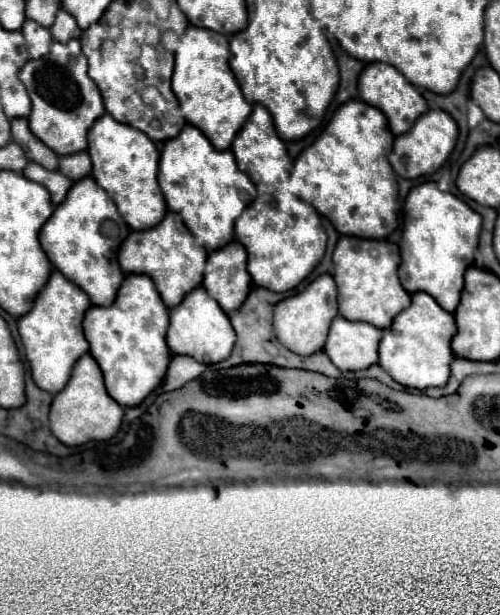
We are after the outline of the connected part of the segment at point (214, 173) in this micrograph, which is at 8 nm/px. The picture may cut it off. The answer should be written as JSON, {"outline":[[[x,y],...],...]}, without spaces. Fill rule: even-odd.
{"outline":[[[191,124],[165,142],[157,178],[167,208],[183,218],[185,226],[207,252],[217,250],[235,238],[235,220],[257,198],[255,184],[237,168],[231,150],[215,150],[205,134]]]}

